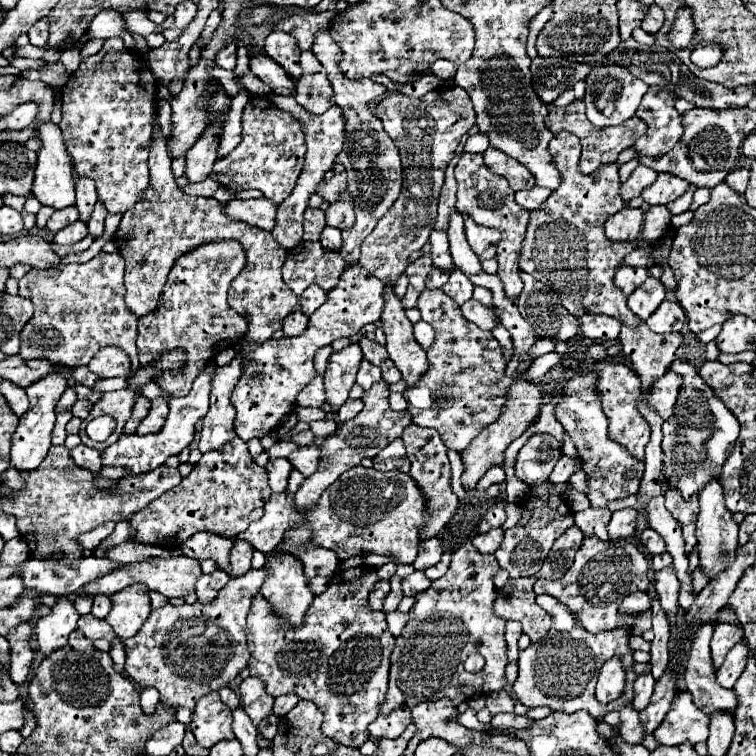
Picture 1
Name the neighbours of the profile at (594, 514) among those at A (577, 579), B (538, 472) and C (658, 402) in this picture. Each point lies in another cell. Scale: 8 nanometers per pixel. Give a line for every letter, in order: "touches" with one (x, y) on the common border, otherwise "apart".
A: touches (598, 538)
B: apart
C: apart

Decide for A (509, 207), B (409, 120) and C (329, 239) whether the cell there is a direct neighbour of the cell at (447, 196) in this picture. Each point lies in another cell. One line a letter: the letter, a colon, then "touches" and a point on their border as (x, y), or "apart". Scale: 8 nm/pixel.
A: touches (456, 179)
B: touches (444, 178)
C: apart

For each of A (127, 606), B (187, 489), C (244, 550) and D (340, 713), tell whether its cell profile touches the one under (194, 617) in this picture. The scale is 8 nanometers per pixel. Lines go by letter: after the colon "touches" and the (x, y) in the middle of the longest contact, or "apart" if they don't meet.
A: touches (139, 628)
B: apart
C: touches (242, 575)
D: touches (245, 630)

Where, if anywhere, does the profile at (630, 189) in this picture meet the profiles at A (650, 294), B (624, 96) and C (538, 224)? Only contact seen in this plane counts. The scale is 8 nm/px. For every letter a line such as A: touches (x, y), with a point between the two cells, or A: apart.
A: apart
B: apart
C: touches (620, 195)

